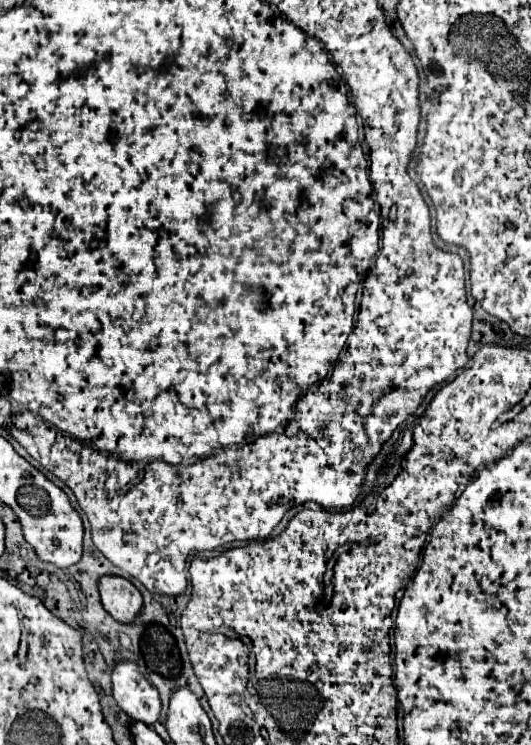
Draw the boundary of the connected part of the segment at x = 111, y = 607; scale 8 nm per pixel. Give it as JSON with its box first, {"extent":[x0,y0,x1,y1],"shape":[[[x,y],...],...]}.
{"extent":[98,575,142,623],"shape":[[[102,575],[98,581],[98,591],[104,609],[122,623],[134,621],[134,617],[142,609],[142,595],[140,591],[124,577],[116,575]]]}

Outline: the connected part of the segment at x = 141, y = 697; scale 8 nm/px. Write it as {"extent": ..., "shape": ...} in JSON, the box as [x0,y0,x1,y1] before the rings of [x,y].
{"extent":[112,661,160,725],"shape":[[[116,661],[112,669],[112,695],[118,707],[134,721],[152,725],[160,715],[158,691],[150,681],[146,681],[134,661]]]}

